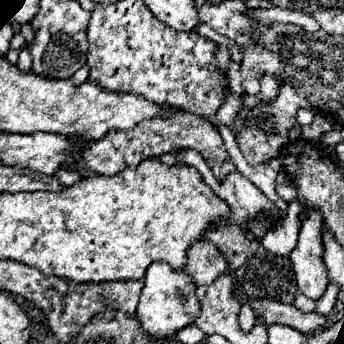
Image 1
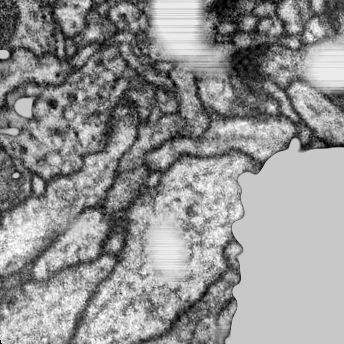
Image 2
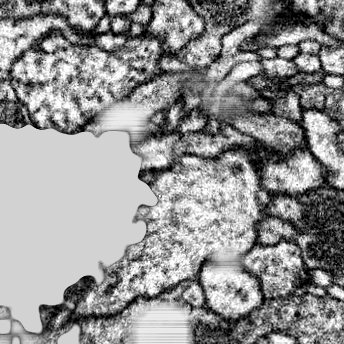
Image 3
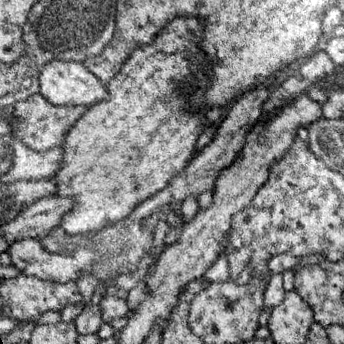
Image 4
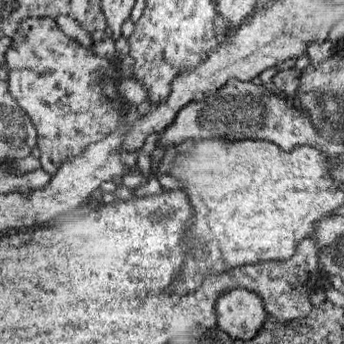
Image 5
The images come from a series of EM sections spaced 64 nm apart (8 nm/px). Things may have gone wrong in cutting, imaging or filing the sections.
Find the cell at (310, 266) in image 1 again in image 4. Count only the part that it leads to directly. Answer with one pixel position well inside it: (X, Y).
(118, 250)

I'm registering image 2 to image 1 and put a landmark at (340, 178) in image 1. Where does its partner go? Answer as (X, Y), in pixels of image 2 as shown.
(290, 47)

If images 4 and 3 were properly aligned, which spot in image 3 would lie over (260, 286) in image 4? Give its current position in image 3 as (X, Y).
(136, 34)

